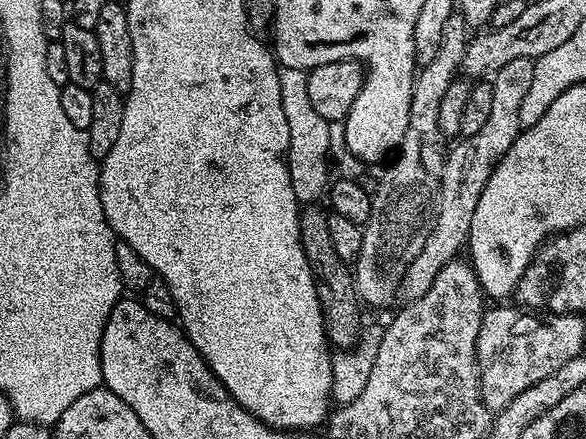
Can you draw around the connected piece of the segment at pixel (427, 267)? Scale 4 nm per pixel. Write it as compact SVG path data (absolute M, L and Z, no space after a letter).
M529 58L513 60L505 64L501 72L490 79L493 88L493 108L489 111L487 123L468 138L460 137L455 147L446 151L441 172L441 188L437 213L433 219L433 232L427 237L425 248L421 248L421 256L405 272L401 294L407 302L415 302L429 288L433 288L433 280L445 268L445 264L456 261L455 254L467 245L469 228L473 224L473 211L477 209L477 200L481 200L481 192L485 192L485 184L489 184L489 176L493 176L495 165L509 152L513 140L517 140L521 124L521 100L529 93L533 80L534 61Z

